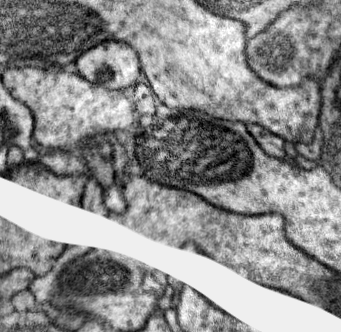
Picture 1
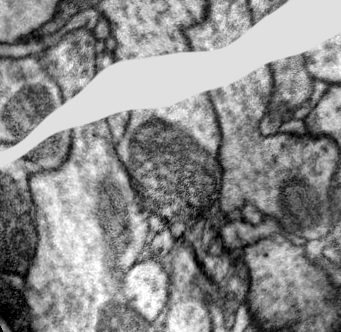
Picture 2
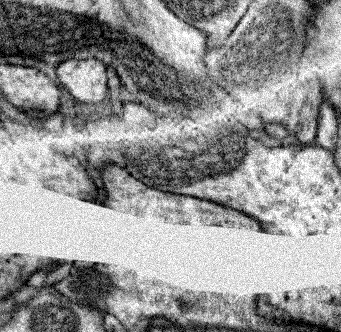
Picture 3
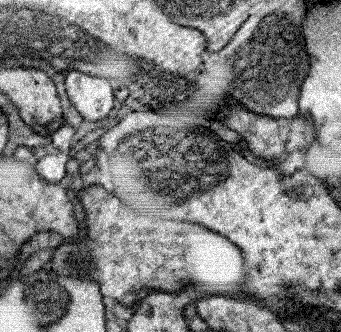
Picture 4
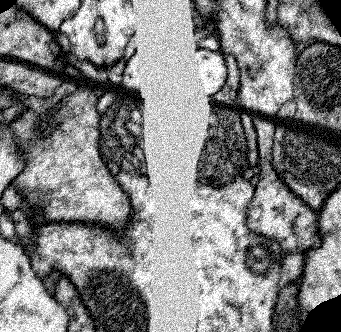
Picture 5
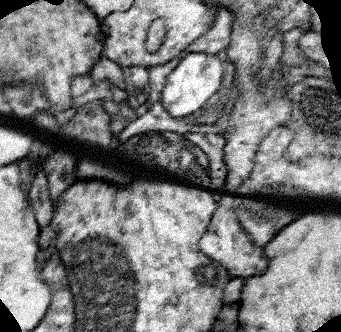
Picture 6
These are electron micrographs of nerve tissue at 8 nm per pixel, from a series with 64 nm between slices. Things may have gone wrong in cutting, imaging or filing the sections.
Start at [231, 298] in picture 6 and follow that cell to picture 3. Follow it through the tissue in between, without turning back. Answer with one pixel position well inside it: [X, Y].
[327, 135]

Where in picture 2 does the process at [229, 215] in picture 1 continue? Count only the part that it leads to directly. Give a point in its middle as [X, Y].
[284, 177]

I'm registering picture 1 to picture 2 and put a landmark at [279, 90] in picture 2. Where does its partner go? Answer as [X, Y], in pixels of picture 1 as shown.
[203, 310]

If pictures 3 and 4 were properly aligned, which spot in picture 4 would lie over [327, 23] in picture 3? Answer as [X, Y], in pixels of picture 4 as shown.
[334, 45]

